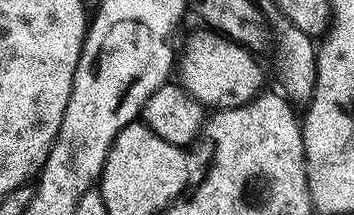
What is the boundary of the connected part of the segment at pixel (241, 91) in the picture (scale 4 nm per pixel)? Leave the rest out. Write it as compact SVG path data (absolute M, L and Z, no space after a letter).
M213 31L202 32L206 33L192 34L186 46L180 49L176 77L181 86L210 111L240 107L258 96L263 88L259 58L229 37Z

